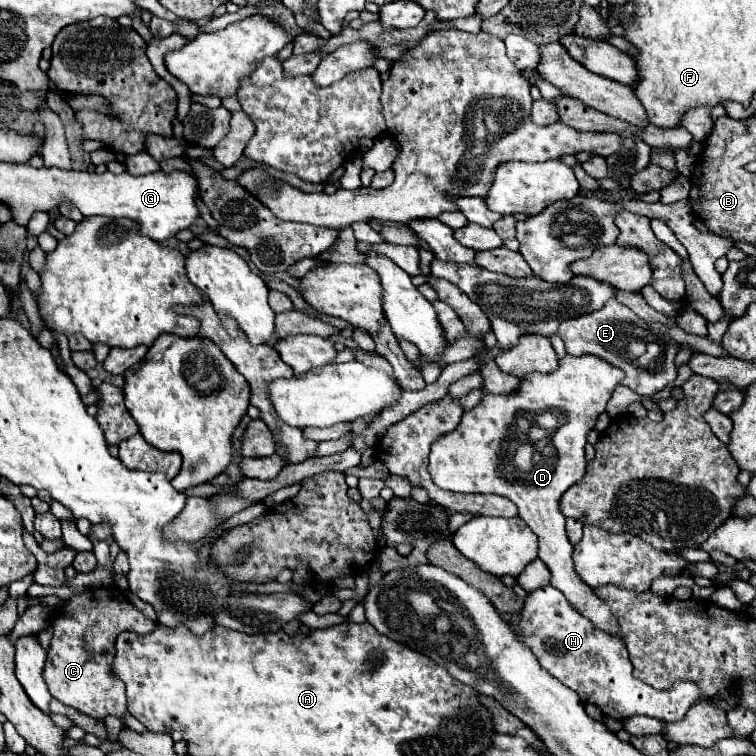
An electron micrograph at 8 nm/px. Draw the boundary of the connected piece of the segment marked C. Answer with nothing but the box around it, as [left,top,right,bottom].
[44,587,156,721]

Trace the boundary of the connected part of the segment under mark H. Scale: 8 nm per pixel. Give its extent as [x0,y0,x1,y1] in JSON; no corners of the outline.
[518,585,702,723]

